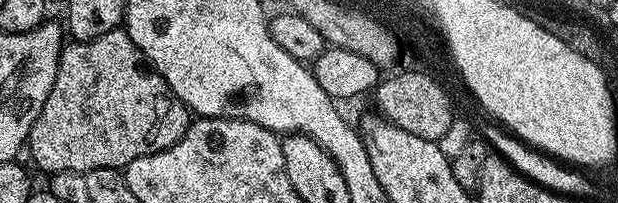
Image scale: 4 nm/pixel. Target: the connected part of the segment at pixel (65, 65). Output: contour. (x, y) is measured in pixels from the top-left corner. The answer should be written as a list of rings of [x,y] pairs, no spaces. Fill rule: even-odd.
[[[118,28],[111,32],[103,32],[103,36],[99,36],[90,42],[70,41],[68,44],[62,45],[59,68],[55,72],[55,84],[51,84],[51,92],[47,96],[47,104],[43,104],[43,112],[39,112],[39,116],[29,133],[27,154],[29,150],[34,164],[39,169],[46,170],[46,175],[49,176],[62,174],[63,172],[86,174],[92,170],[121,170],[129,166],[131,160],[139,160],[139,156],[147,156],[148,154],[154,154],[155,152],[174,146],[187,132],[190,121],[191,112],[189,109],[174,96],[169,85],[161,81],[161,77],[157,75],[157,71],[147,65],[144,56],[141,54],[141,49],[133,43],[128,32],[124,28]]]

